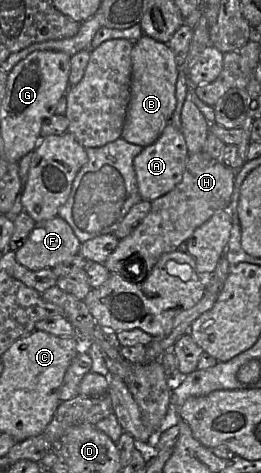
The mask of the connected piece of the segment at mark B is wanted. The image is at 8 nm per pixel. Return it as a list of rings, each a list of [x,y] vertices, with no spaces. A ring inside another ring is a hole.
[[[143,34],[131,51],[132,80],[130,101],[121,138],[129,143],[146,147],[154,143],[170,122],[176,108],[176,83],[179,66],[168,44]]]

